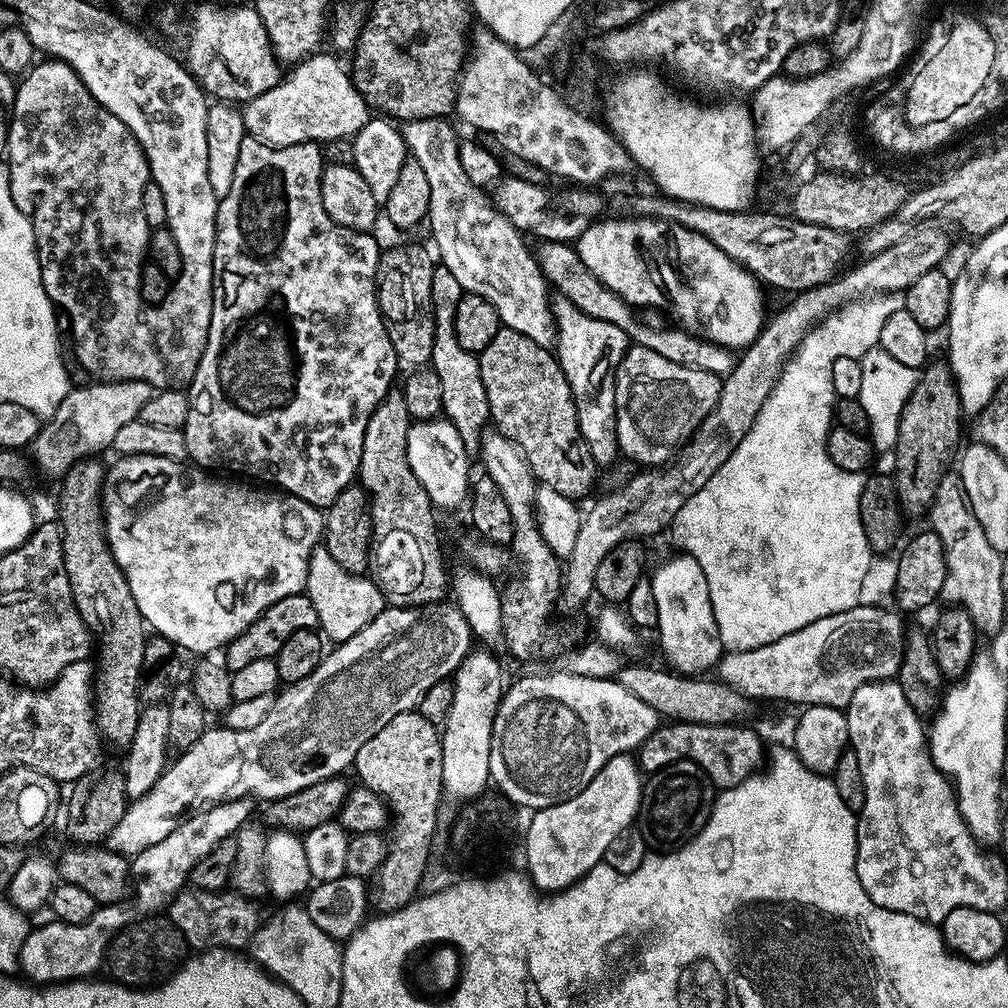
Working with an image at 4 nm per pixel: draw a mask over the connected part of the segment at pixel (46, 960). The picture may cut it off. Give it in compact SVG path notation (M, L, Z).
M121 902L97 907L96 913L86 922L71 924L52 918L41 928L33 927L22 944L19 971L25 972L23 975L37 986L95 977L105 963L108 943L137 919L138 913L126 905Z

